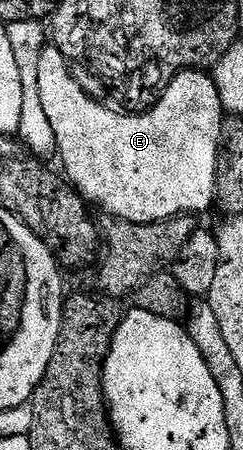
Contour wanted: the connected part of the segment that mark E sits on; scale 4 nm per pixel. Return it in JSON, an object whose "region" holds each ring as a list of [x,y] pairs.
{"region":[[[54,47],[44,48],[41,55],[41,63],[37,63],[37,91],[41,95],[41,107],[45,109],[45,119],[49,119],[49,127],[53,129],[55,136],[55,147],[57,157],[63,160],[62,172],[66,180],[88,202],[96,201],[107,213],[112,213],[112,218],[120,221],[127,221],[130,225],[151,225],[155,221],[168,221],[171,217],[181,217],[184,215],[200,215],[215,204],[215,172],[217,171],[217,155],[219,154],[219,136],[221,135],[221,123],[225,116],[225,110],[219,92],[215,86],[215,78],[210,72],[198,69],[184,69],[176,77],[170,78],[162,90],[159,102],[152,107],[148,113],[143,113],[140,117],[122,117],[119,113],[114,113],[111,109],[102,109],[99,105],[94,105],[85,94],[79,90],[79,85],[67,74],[69,62],[63,53]]]}

